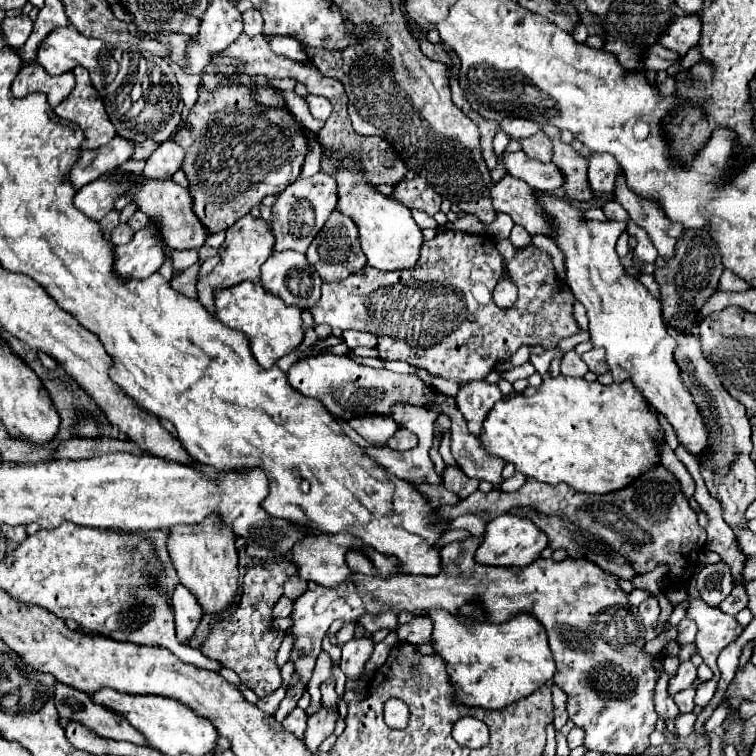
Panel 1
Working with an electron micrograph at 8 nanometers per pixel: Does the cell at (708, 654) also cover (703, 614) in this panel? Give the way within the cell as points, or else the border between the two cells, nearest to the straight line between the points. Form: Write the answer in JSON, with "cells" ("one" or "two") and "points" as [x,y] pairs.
{"cells":"one","points":[[705,635]]}

